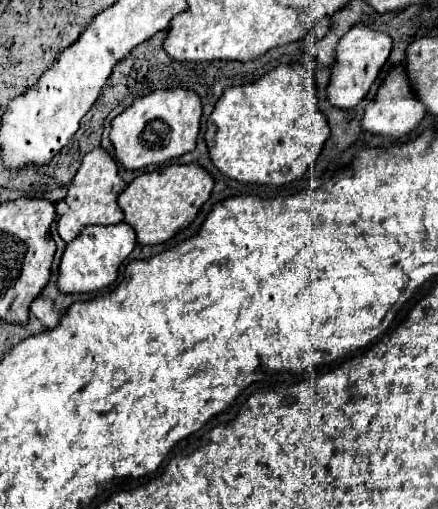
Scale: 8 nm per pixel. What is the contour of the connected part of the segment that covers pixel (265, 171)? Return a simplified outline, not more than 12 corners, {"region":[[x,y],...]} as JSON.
{"region":[[304,64],[226,88],[206,130],[228,178],[282,186],[330,136]]}

